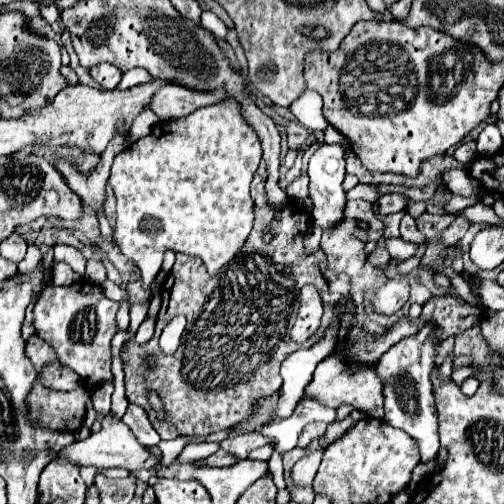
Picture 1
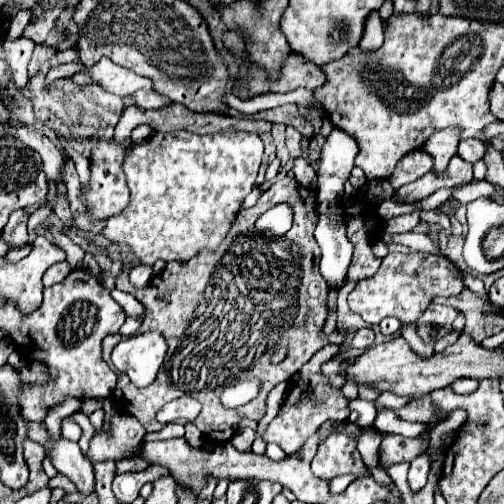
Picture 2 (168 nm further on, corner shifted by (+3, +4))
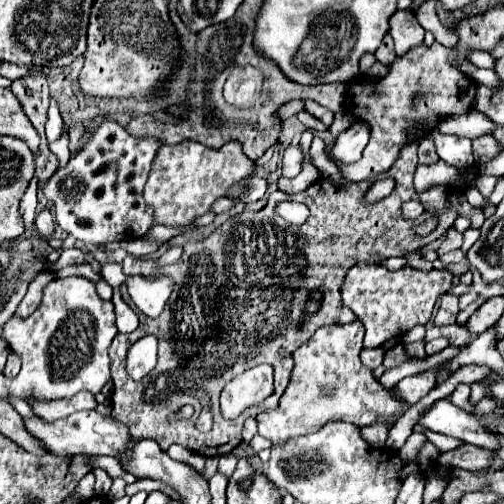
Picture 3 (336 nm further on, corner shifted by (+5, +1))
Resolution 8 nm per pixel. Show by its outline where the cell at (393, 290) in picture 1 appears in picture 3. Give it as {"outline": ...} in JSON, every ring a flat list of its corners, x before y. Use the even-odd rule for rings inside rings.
{"outline":[[359,262,345,277,343,303,359,317,365,327,365,347,379,347,391,337,401,337,415,325,425,325,433,305,453,285,453,273,447,269,433,271,395,271,391,273,382,263]]}

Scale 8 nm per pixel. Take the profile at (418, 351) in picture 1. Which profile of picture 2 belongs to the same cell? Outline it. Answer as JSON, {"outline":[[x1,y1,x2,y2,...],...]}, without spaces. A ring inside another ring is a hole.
{"outline":[[421,456,421,458,415,458,411,462,411,470,409,470,409,488,411,492,419,492,425,484,427,484,427,476,429,476,429,458]]}

